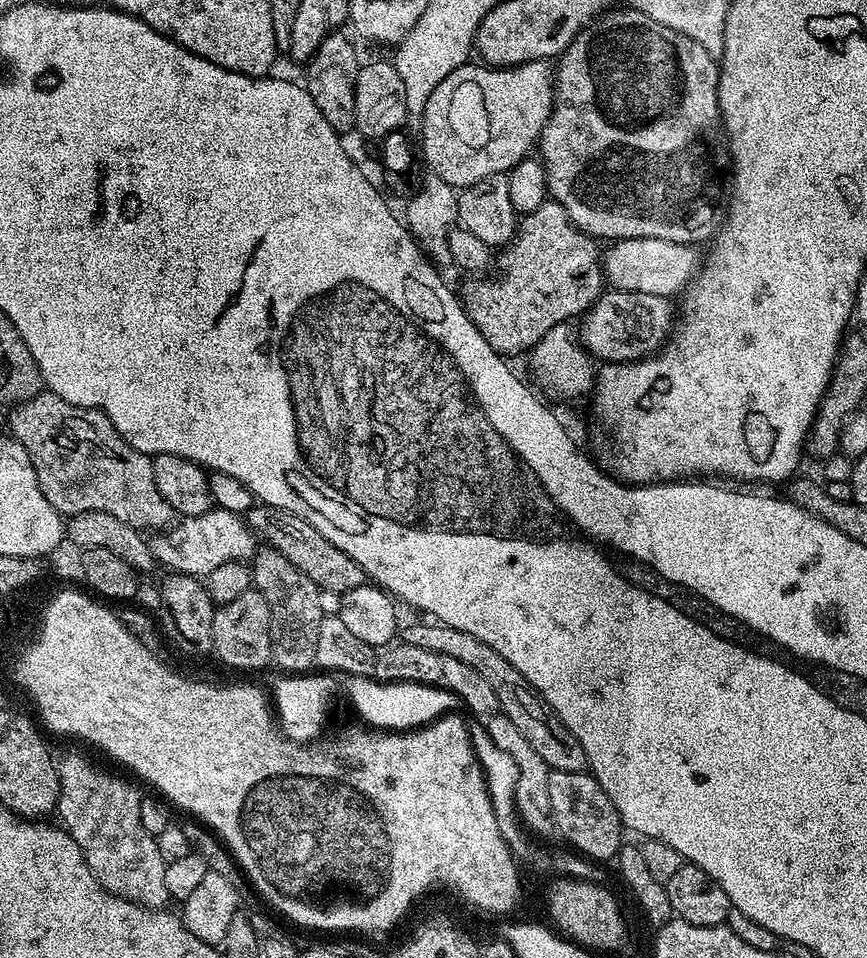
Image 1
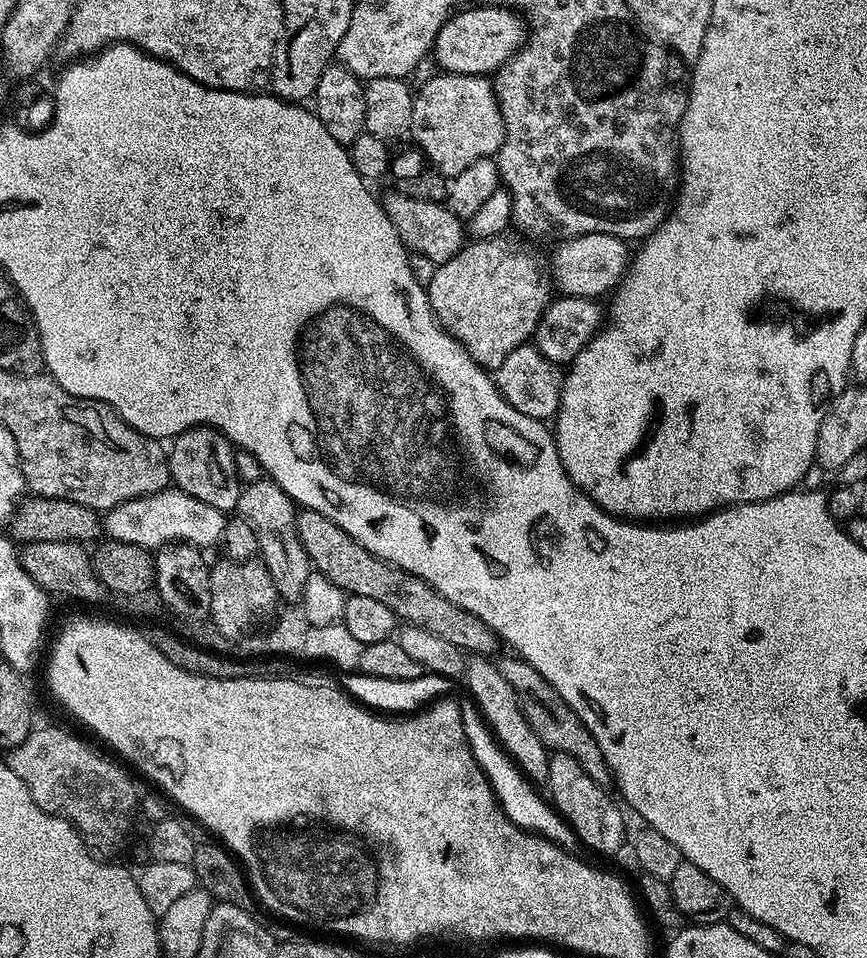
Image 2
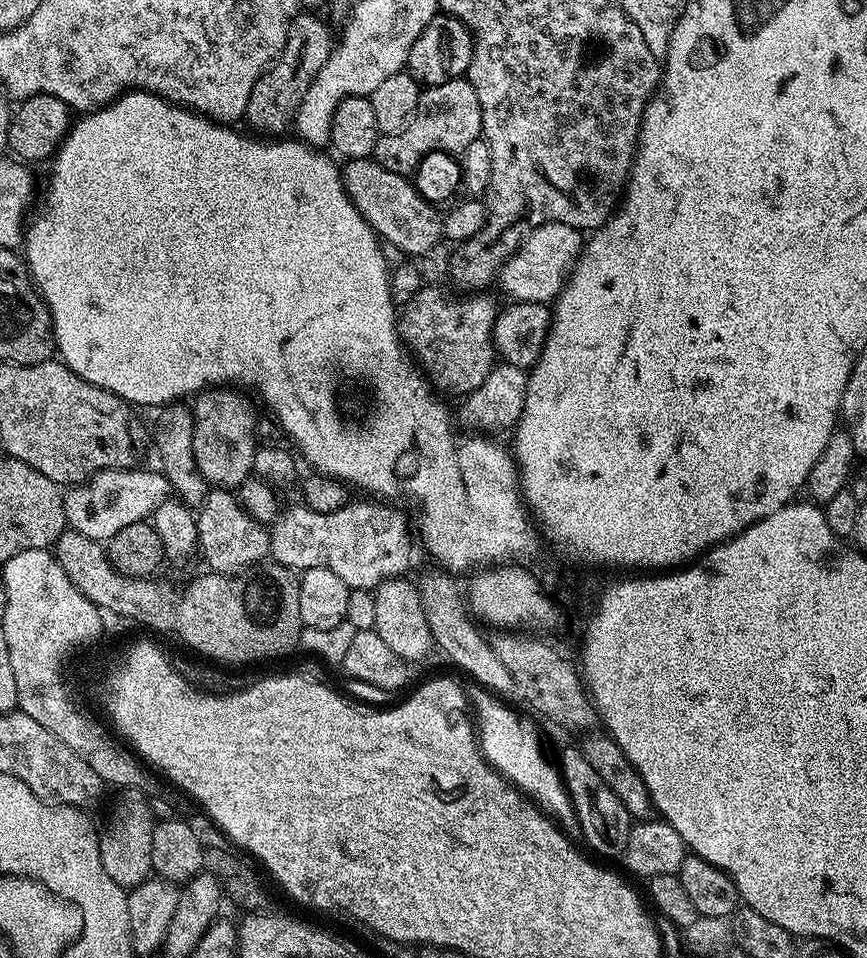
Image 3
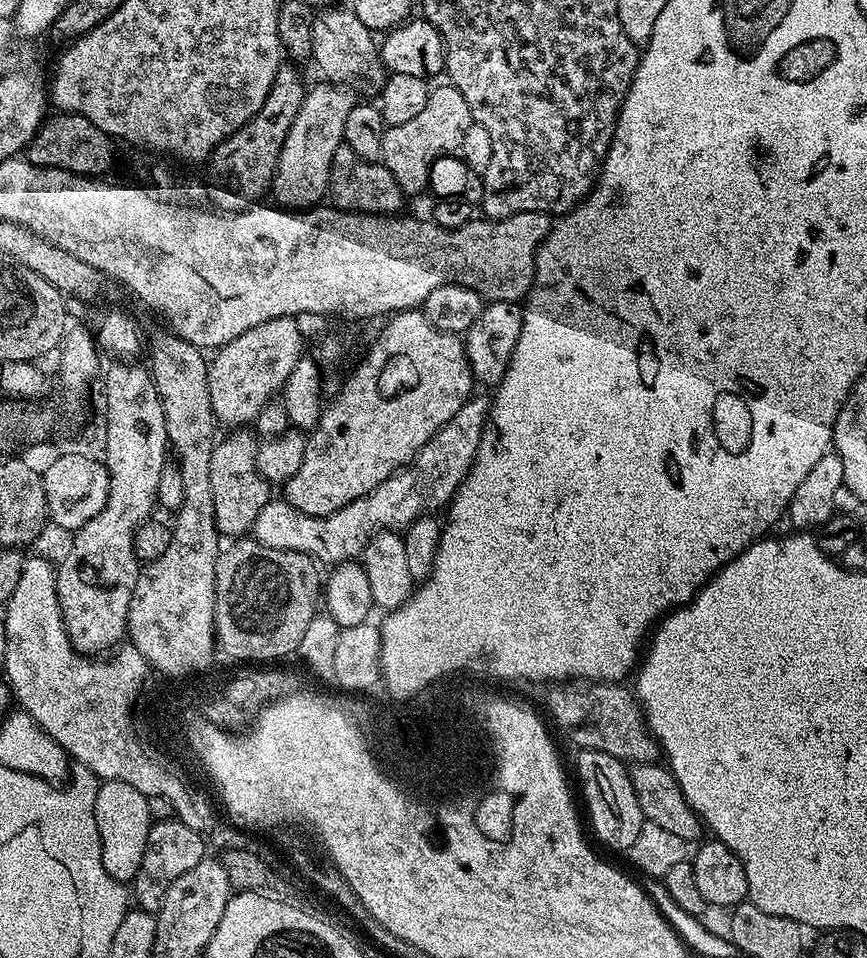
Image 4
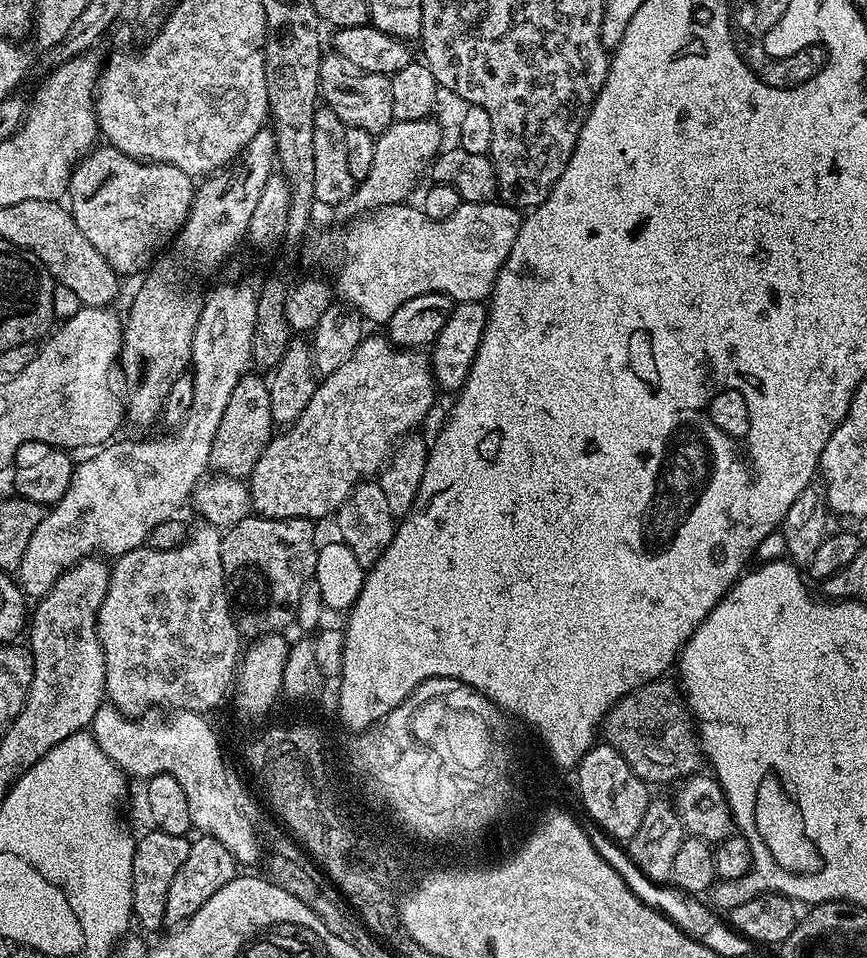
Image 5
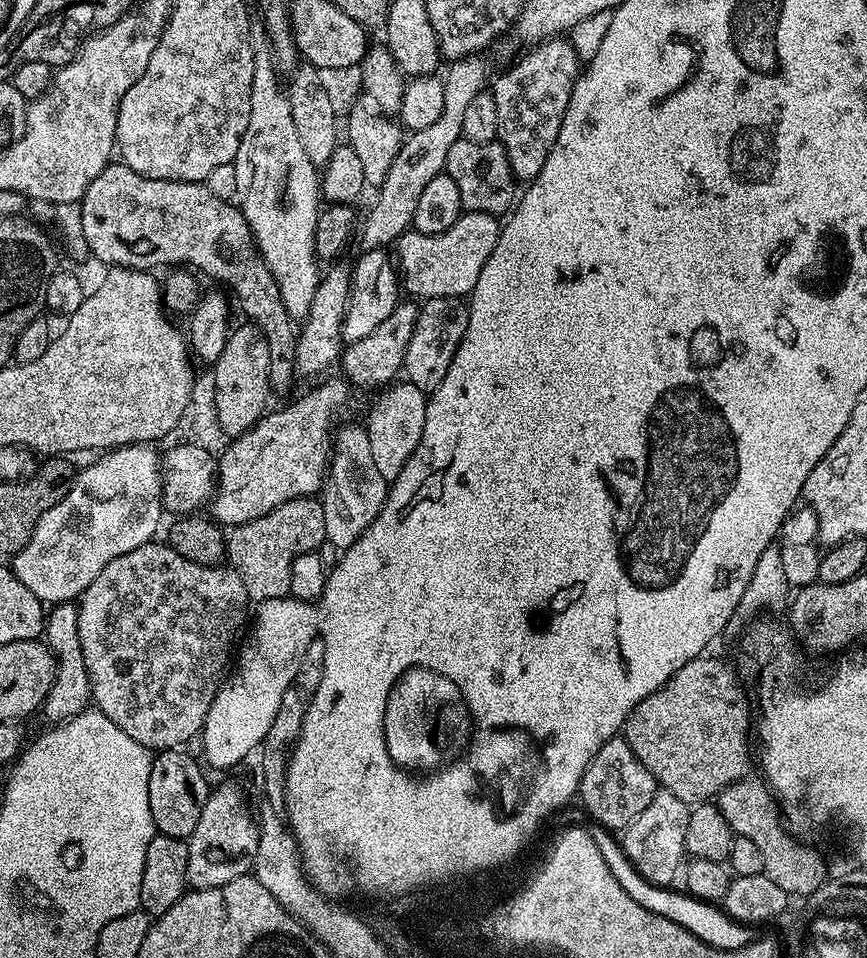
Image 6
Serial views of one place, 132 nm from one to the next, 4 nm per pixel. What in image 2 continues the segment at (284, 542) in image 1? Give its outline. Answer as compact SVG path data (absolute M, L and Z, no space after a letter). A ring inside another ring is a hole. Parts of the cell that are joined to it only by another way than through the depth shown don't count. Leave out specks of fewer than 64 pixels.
M305 508L297 511L296 529L300 535L302 546L308 559L312 561L315 571L321 572L326 578L339 586L348 596L362 595L374 598L388 606L394 616L414 628L425 628L430 634L438 634L438 638L446 638L446 642L454 642L465 654L479 654L491 657L492 651L502 644L496 633L472 612L467 612L450 598L446 598L432 584L428 584L420 576L410 574L366 550L342 526L330 522L326 514L318 514ZM404 619L404 620L403 620Z

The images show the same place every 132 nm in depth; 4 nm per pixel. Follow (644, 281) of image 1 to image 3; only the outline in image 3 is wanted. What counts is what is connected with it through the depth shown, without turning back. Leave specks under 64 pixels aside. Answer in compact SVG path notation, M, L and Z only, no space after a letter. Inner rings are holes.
M550 222L533 228L520 249L500 267L498 284L512 296L513 301L551 305L567 284L585 243L581 229L566 226L562 222Z

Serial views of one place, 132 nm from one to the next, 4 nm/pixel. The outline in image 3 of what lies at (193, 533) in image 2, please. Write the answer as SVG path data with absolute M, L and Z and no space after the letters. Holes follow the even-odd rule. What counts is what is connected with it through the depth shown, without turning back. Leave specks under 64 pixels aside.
M140 466L131 468L111 468L105 472L100 472L96 476L91 476L85 484L77 484L69 487L64 492L64 509L68 519L68 528L78 534L86 534L86 538L94 538L97 542L107 542L118 534L118 530L123 530L125 526L134 526L134 522L148 520L152 518L158 506L166 502L173 495L172 484L168 481L163 471L143 472Z

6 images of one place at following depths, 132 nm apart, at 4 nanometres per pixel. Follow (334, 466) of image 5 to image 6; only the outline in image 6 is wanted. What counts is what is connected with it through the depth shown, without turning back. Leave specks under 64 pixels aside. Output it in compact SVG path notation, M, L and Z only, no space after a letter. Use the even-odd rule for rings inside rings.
M343 379L327 380L322 388L298 397L289 408L269 411L253 428L235 437L224 453L219 453L210 509L221 525L245 524L270 514L282 502L316 496L323 489L333 449L332 411L342 407L350 393Z

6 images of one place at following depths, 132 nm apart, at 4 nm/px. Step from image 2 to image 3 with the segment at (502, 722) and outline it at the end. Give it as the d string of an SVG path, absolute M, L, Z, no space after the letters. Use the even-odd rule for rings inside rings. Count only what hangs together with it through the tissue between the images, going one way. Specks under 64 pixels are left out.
M447 570L436 571L440 572L428 572L418 580L422 606L426 610L426 622L430 622L435 647L439 651L441 648L462 671L469 672L475 683L497 694L515 693L516 684L510 678L510 670L506 670L498 654L494 654L489 637L483 636L476 629L477 621L470 615L465 597L464 600L460 597L460 588L456 585L457 577Z

